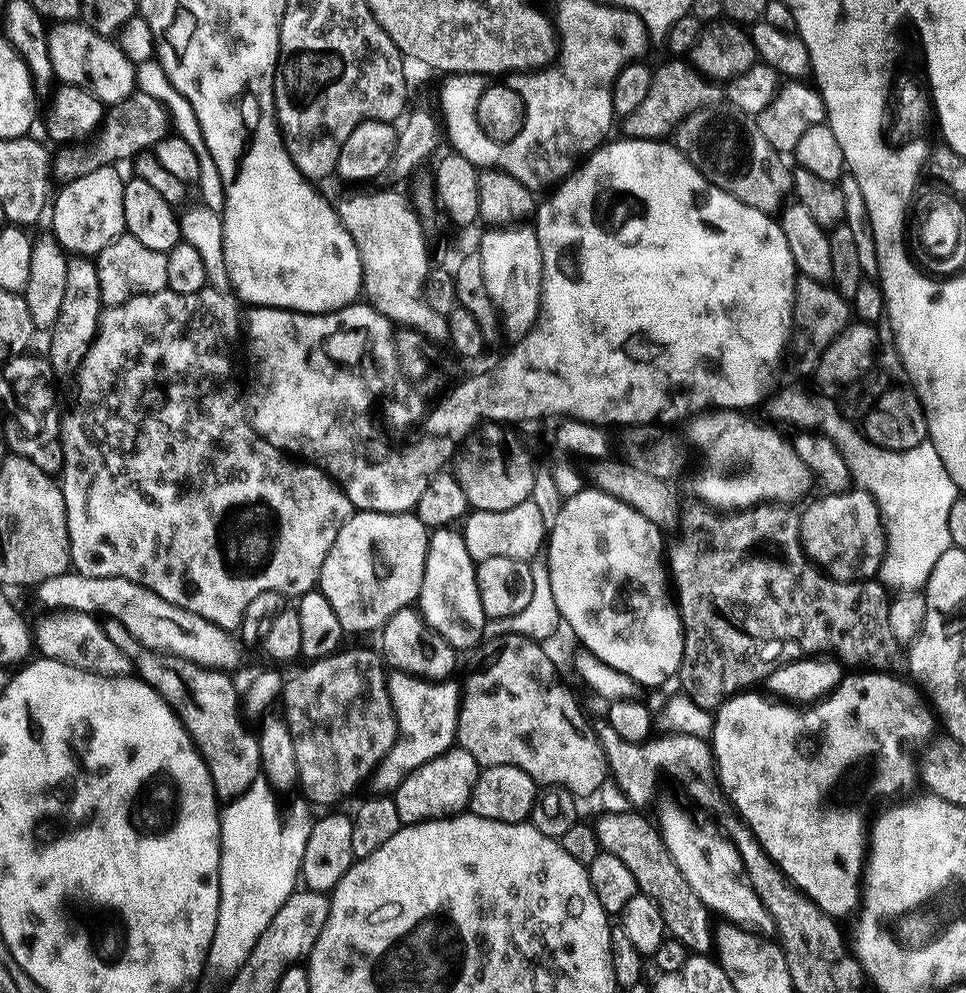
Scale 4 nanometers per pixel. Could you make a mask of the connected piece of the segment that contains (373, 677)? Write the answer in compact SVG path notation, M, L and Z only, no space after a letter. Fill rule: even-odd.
M348 648L337 650L328 657L327 660L313 660L305 663L304 669L301 670L297 676L287 677L286 683L282 688L282 701L286 704L285 710L282 710L282 715L288 729L290 730L290 738L294 742L294 758L296 759L296 774L298 777L298 784L304 787L304 792L316 804L332 804L328 806L336 806L339 800L344 800L360 783L367 781L369 777L375 773L377 766L380 765L386 758L386 754L394 746L398 735L398 721L396 718L396 708L392 705L392 698L390 695L390 683L384 677L386 673L386 661L379 651L371 652L368 648Z

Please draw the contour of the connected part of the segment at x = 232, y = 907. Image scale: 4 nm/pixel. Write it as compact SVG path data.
M257 778L235 800L227 801L220 813L220 905L218 906L218 926L214 930L212 945L208 951L209 967L215 968L226 976L235 975L246 962L250 950L254 950L254 942L270 926L270 918L282 910L286 898L297 891L300 875L300 859L304 853L306 820L296 816L292 820L290 836L288 824L280 820L280 804L276 801L273 785L267 779Z

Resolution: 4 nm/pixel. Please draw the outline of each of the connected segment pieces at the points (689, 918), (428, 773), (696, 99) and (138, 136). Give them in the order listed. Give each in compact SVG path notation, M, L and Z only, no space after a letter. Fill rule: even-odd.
M639 811L608 812L594 827L598 834L598 842L603 851L622 858L624 865L634 874L637 889L648 896L662 910L664 927L671 939L682 942L688 947L689 953L708 954L714 948L714 920L708 907L690 890L690 882L682 878L682 870L668 853L661 833L642 816Z
M458 746L447 748L442 754L438 754L438 758L430 758L430 762L415 768L396 787L394 793L401 825L420 824L423 820L442 820L446 816L463 813L481 771L482 766L474 762L473 756L466 754L466 750Z
M668 58L665 64L655 65L650 82L650 94L638 110L623 117L622 124L633 140L658 140L673 131L673 128L695 108L708 106L716 96L717 85L704 76L699 69L692 67L684 58Z
M138 90L122 102L113 104L107 109L101 130L87 146L76 144L72 147L61 147L64 149L60 152L60 160L58 156L55 161L55 175L71 178L82 173L89 173L90 170L117 165L121 163L120 160L133 159L140 153L155 147L156 143L169 133L169 130L170 117L167 108L151 98L150 94Z

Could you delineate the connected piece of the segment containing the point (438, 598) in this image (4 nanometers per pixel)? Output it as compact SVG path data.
M455 527L437 528L429 535L418 611L424 615L425 622L457 650L474 647L484 634L486 617L482 598L478 598L476 565L477 561L470 558L470 550L466 550L463 535Z

